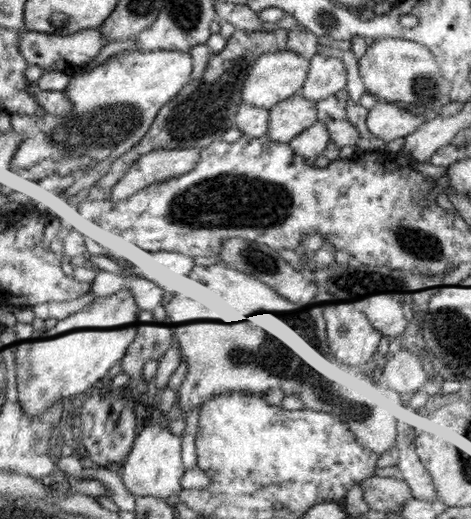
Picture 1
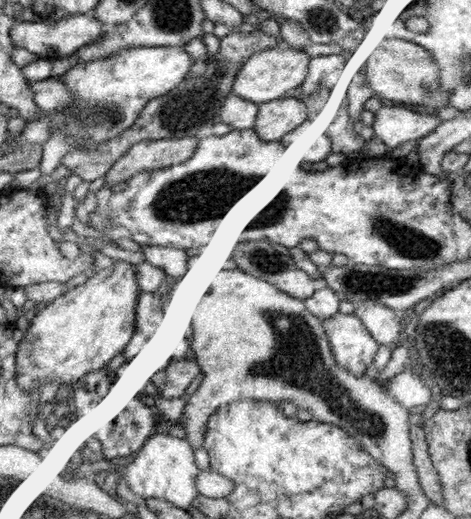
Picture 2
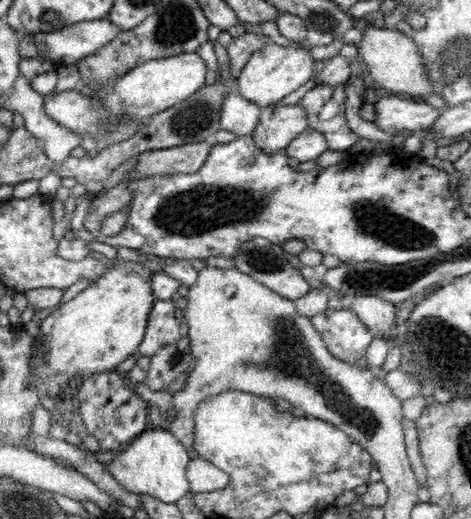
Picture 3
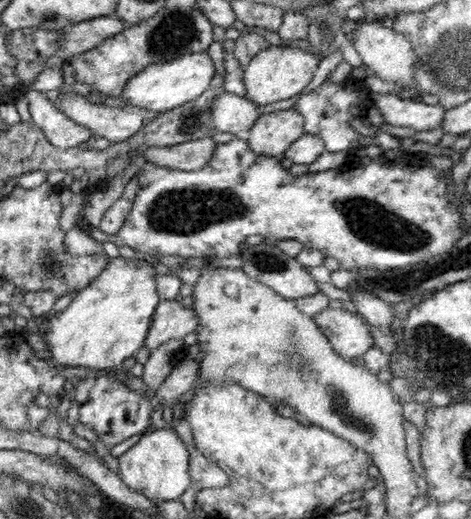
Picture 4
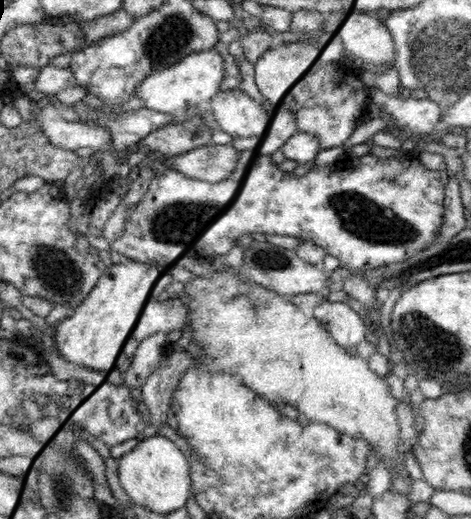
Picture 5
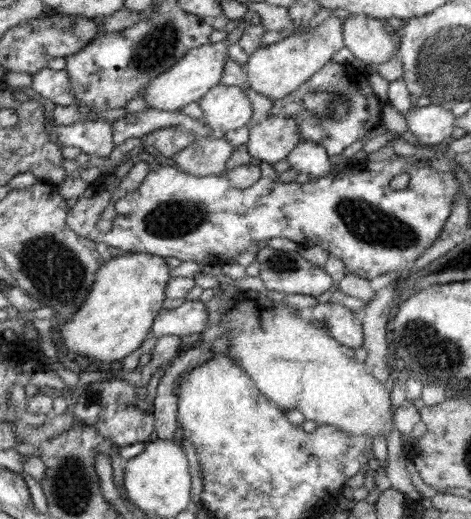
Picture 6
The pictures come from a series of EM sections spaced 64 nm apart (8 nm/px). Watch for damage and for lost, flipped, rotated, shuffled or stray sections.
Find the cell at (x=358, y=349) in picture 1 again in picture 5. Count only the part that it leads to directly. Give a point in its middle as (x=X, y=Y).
(x=346, y=327)

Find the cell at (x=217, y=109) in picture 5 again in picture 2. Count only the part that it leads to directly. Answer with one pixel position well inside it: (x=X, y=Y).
(x=239, y=114)

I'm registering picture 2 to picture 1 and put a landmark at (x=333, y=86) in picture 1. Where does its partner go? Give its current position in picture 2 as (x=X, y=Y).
(x=327, y=84)

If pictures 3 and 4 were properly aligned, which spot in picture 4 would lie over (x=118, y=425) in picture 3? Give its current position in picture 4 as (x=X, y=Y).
(x=119, y=424)

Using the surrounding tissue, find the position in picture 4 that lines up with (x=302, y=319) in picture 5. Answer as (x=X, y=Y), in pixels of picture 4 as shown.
(x=301, y=323)

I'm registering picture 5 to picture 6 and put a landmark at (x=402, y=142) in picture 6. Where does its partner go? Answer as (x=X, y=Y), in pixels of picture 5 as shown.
(x=395, y=137)

